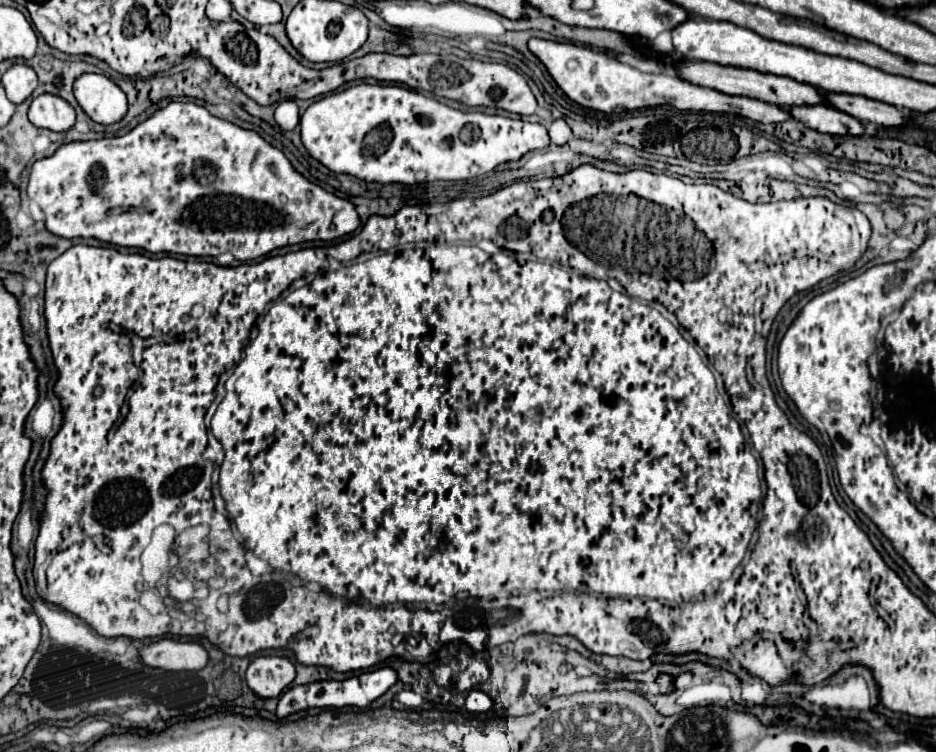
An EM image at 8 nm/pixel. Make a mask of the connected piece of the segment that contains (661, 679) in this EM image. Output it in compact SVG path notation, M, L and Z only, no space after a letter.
M660 672L658 678L656 678L656 684L658 684L660 694L670 694L672 690L676 690L676 676L666 674L666 672Z

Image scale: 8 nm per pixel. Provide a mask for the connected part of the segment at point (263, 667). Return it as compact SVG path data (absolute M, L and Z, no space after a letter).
M258 656L246 670L248 686L262 698L276 698L292 684L296 668L286 656Z

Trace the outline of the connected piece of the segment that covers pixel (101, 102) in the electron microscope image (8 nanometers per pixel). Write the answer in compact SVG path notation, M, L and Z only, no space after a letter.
M82 74L74 82L74 96L82 110L100 124L114 124L124 118L126 94L102 74Z

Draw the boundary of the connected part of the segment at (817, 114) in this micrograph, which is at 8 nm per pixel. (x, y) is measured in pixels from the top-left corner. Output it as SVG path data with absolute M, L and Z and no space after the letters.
M828 104L804 106L804 110L790 110L790 114L804 120L806 126L832 136L864 136L868 132L866 124L852 118L850 114L832 110Z

